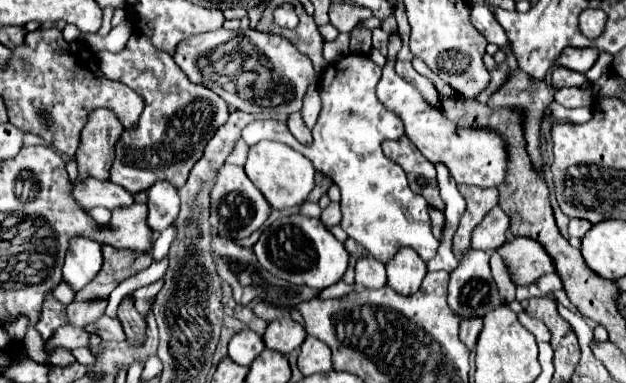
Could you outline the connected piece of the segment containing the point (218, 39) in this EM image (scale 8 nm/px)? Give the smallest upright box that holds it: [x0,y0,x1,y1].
[173,30,239,84]

